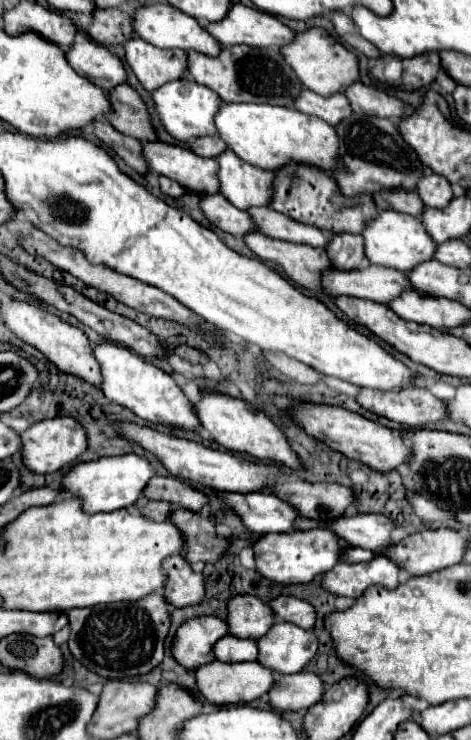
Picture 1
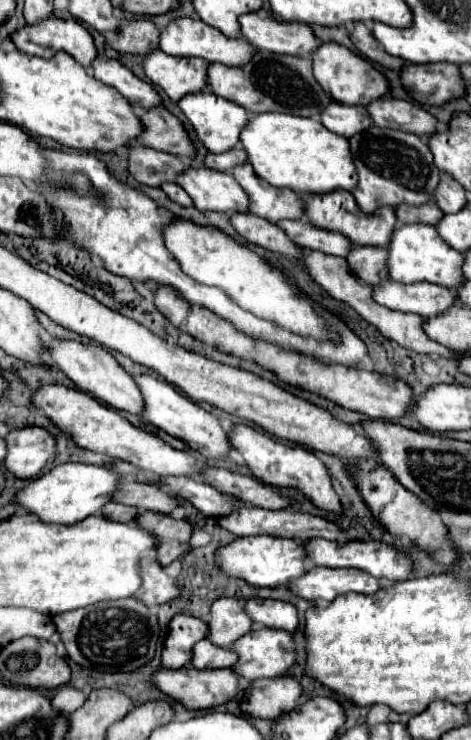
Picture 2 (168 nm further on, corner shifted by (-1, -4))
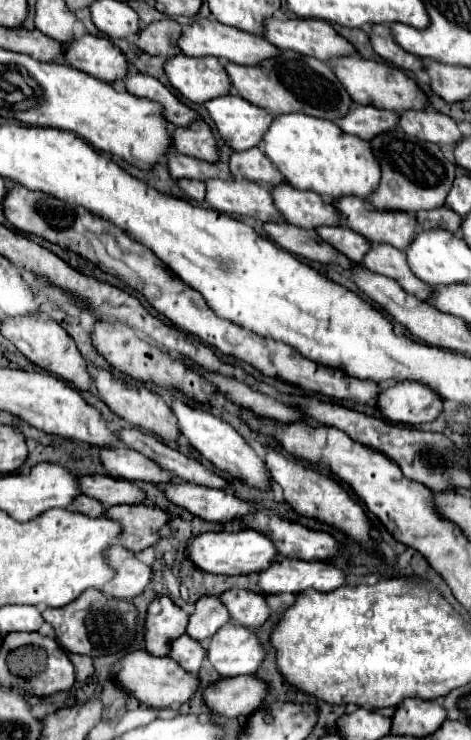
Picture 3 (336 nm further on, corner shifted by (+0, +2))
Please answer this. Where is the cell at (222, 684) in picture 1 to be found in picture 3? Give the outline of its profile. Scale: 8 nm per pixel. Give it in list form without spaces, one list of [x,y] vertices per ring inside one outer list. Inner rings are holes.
[[[149,652],[127,654],[123,660],[119,660],[113,666],[113,672],[115,672],[119,686],[125,692],[133,694],[139,702],[145,702],[153,708],[179,708],[181,704],[191,700],[191,696],[197,692],[201,684],[197,674],[183,670],[181,666],[177,666],[177,662],[173,662],[173,658],[169,656],[157,658],[157,656],[151,656]]]

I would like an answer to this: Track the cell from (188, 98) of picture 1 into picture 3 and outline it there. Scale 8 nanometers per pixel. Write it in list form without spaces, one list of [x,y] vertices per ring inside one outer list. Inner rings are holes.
[[[237,94],[217,96],[203,104],[219,132],[233,150],[249,150],[259,144],[273,114],[253,106]]]

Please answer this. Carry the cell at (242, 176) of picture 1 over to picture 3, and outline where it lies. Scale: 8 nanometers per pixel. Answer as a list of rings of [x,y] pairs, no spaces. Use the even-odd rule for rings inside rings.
[[[289,184],[271,188],[271,196],[279,214],[299,228],[315,226],[337,226],[339,214],[333,204],[309,190],[297,190]]]

